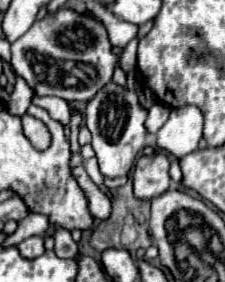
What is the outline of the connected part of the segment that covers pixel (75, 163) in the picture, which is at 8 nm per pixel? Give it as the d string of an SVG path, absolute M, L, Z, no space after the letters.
M72 111L72 117L70 117L70 125L72 125L72 135L70 135L70 143L72 143L72 169L74 169L74 175L80 183L80 187L84 189L84 193L88 195L88 203L90 203L90 213L94 215L94 219L102 221L102 219L108 219L110 217L110 199L90 181L86 169L84 169L84 159L80 157L80 145L78 145L78 125L80 125L82 117L80 113Z

